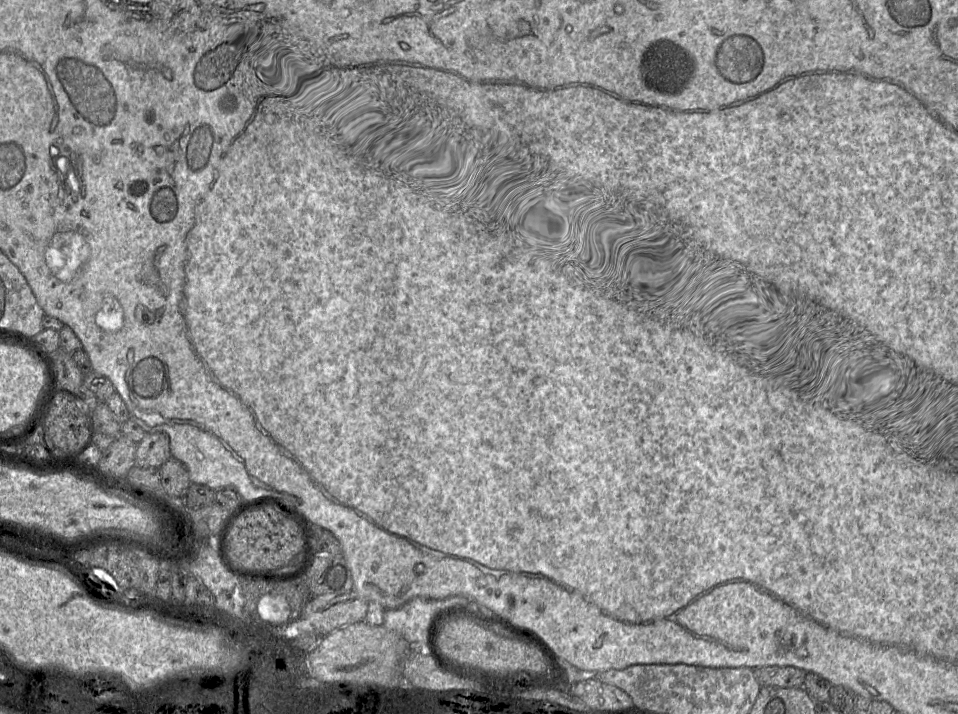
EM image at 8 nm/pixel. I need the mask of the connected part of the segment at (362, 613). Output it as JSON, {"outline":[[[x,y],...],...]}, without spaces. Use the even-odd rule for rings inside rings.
{"outline":[[[355,591],[338,596],[313,596],[305,605],[301,617],[307,620],[316,633],[326,636],[330,632],[366,620],[369,604]]]}

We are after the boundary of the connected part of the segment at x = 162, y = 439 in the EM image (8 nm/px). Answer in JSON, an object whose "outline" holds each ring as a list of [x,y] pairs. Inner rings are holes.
{"outline":[[[147,433],[136,444],[136,465],[141,468],[161,468],[171,458],[170,440],[165,433]]]}

